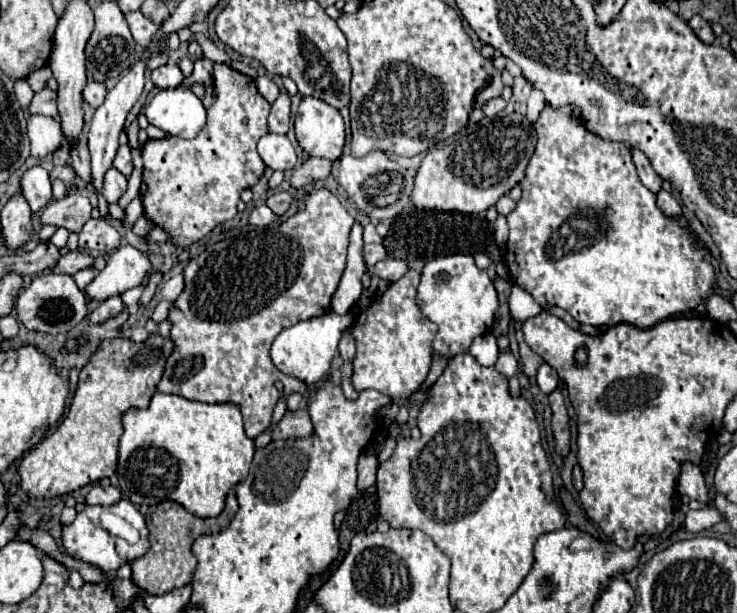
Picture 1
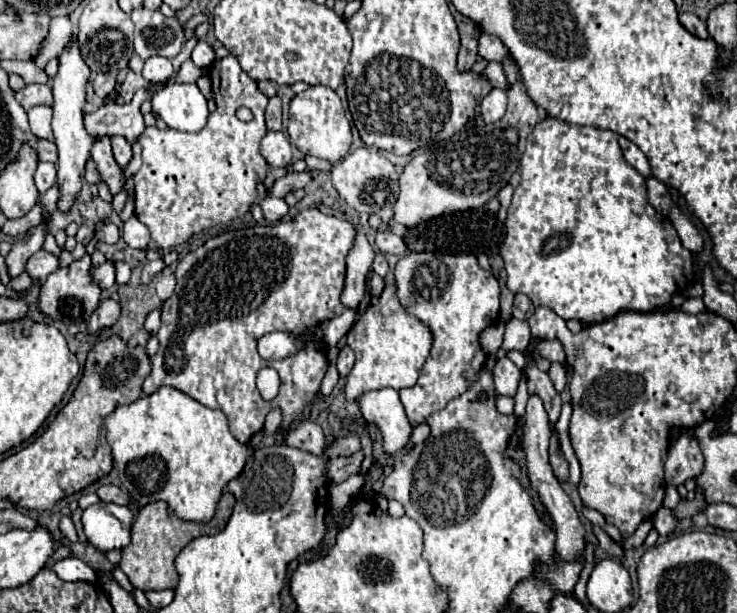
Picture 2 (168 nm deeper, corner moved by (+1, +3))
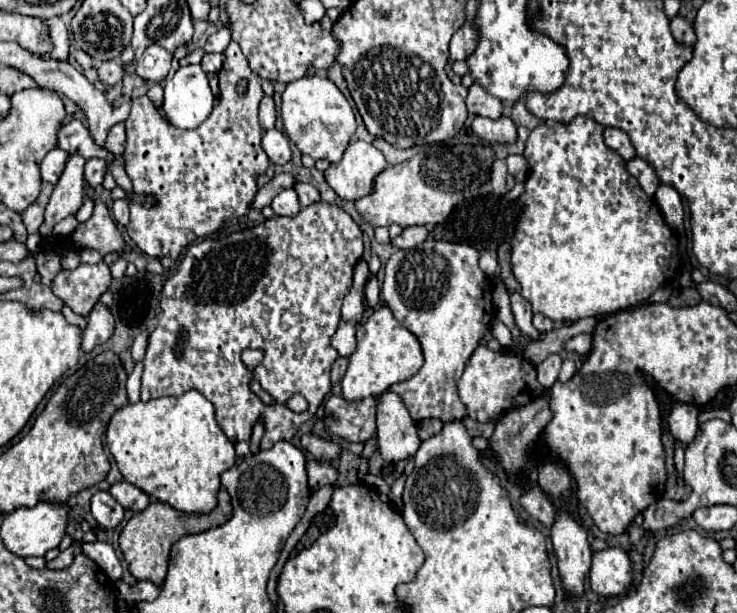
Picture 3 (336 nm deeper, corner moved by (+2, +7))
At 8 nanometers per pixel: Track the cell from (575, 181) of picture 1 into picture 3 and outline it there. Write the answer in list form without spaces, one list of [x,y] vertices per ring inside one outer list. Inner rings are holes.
[[[575,116],[569,124],[539,124],[531,130],[525,144],[523,156],[529,164],[529,176],[525,192],[517,198],[523,212],[511,240],[511,270],[523,286],[523,296],[531,302],[533,312],[541,312],[553,322],[575,322],[643,304],[673,274],[677,240],[665,224],[659,206],[625,170],[625,160],[605,146],[603,130],[605,126],[591,118]]]

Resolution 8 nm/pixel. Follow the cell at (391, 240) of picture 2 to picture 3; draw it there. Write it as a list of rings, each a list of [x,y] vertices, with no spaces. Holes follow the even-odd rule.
[[[411,226],[411,228],[405,228],[397,238],[391,240],[391,244],[395,248],[413,248],[417,244],[421,244],[425,238],[427,238],[429,230],[423,228],[423,226]]]

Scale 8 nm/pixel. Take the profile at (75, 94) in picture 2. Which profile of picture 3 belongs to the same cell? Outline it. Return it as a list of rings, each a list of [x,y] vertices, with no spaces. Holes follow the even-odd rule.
[[[71,152],[65,164],[65,170],[55,184],[55,190],[51,194],[51,200],[45,210],[45,224],[41,226],[41,236],[51,234],[53,226],[61,222],[67,216],[77,214],[77,210],[83,204],[83,188],[85,188],[85,178],[83,178],[83,168],[85,168],[85,158],[77,152]]]

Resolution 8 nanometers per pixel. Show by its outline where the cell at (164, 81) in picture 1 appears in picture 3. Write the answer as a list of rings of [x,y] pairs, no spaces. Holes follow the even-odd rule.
[[[149,46],[135,62],[135,72],[147,82],[161,82],[171,70],[171,54],[161,46]]]

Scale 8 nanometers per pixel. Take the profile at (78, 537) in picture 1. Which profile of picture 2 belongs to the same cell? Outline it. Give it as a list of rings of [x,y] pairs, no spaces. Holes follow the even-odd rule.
[[[98,502],[84,510],[82,528],[94,548],[102,552],[122,550],[130,544],[132,520],[134,516],[128,506]]]

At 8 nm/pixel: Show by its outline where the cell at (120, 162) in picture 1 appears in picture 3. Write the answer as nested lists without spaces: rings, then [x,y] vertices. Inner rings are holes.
[[[117,124],[117,126],[113,126],[113,128],[109,130],[105,148],[107,148],[111,154],[115,154],[115,156],[119,156],[119,154],[125,152],[125,124]]]

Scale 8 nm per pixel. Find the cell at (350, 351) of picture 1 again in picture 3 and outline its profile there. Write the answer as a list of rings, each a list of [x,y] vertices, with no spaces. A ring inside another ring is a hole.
[[[337,358],[337,360],[335,360],[335,364],[333,364],[333,370],[331,370],[331,382],[333,382],[333,384],[341,382],[341,378],[345,376],[347,364],[349,364],[349,360],[347,360],[347,358]]]

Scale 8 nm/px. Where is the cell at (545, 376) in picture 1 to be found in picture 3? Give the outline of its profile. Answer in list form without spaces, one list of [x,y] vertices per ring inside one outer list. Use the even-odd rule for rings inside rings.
[[[511,294],[511,310],[513,310],[513,314],[515,314],[515,324],[519,326],[519,330],[521,330],[529,340],[537,342],[537,340],[541,338],[541,334],[539,334],[537,328],[531,324],[533,312],[531,312],[529,302],[527,302],[523,296],[519,296],[519,294]]]

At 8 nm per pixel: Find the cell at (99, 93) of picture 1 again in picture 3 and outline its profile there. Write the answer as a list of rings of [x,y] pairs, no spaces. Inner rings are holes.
[[[103,62],[99,66],[99,80],[105,86],[115,86],[123,78],[123,66],[119,62]]]

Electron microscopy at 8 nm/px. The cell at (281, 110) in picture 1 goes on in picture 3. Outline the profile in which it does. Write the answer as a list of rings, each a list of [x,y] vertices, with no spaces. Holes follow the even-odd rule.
[[[265,96],[265,98],[261,100],[261,106],[259,106],[259,120],[261,120],[263,130],[275,128],[277,112],[275,112],[275,102],[273,102],[271,96]]]

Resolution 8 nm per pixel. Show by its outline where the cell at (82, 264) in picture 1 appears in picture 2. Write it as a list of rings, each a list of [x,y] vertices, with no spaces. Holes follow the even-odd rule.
[[[38,250],[34,256],[30,256],[30,260],[26,262],[26,272],[32,276],[32,278],[38,278],[38,280],[46,280],[54,270],[60,268],[60,262],[58,262],[58,256],[54,254],[48,254],[46,250]]]

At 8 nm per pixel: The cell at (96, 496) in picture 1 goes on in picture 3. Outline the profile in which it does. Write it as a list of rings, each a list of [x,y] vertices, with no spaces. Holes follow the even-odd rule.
[[[117,482],[109,488],[109,494],[125,508],[125,510],[133,510],[139,512],[149,504],[149,496],[143,494],[139,488],[131,486],[129,482]]]

